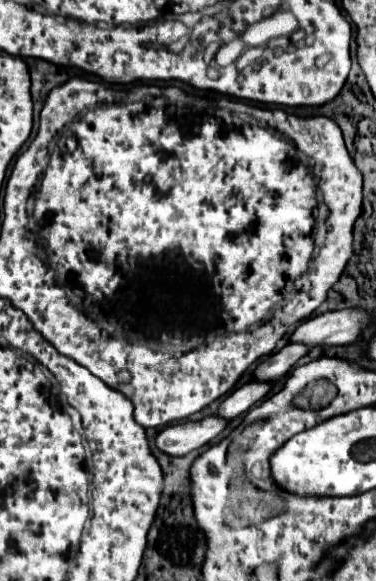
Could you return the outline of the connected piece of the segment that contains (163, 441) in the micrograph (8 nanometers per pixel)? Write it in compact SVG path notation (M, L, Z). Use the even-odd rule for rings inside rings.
M209 416L197 422L183 422L167 426L157 436L157 448L169 456L185 456L219 436L227 428L229 420Z

